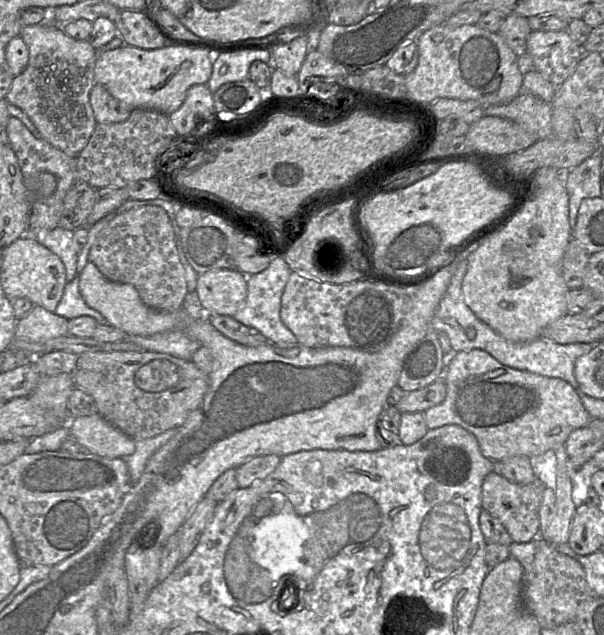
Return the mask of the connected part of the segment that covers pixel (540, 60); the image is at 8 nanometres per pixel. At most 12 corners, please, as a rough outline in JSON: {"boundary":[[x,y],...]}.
{"boundary":[[565,30],[531,31],[534,70],[555,87],[584,55]]}

